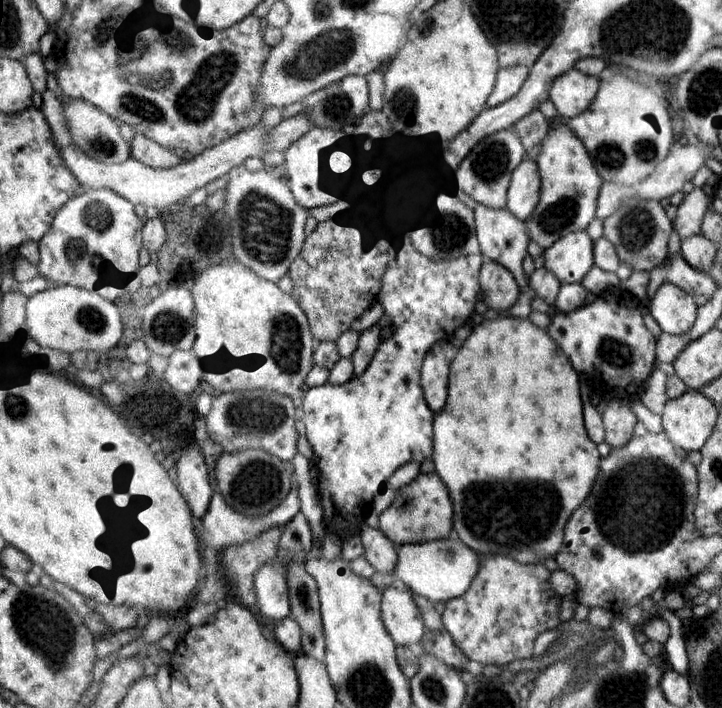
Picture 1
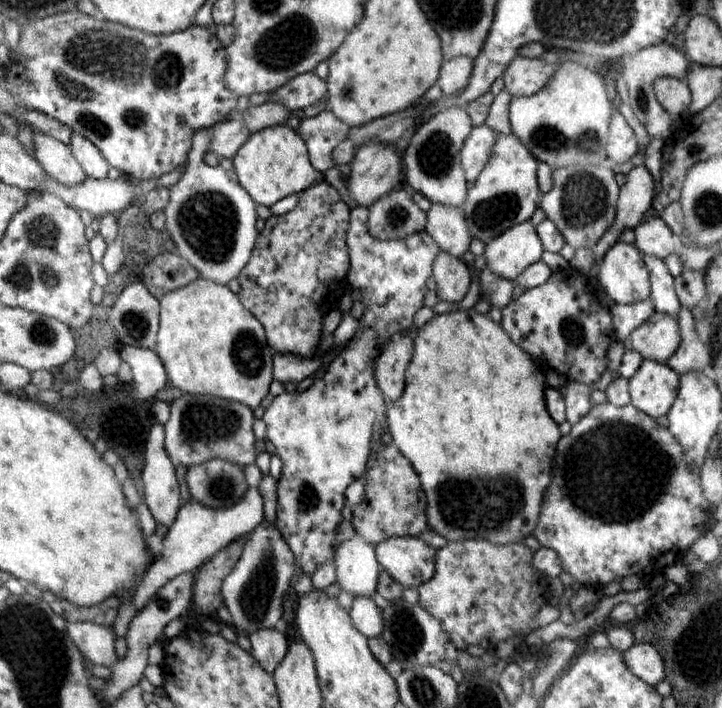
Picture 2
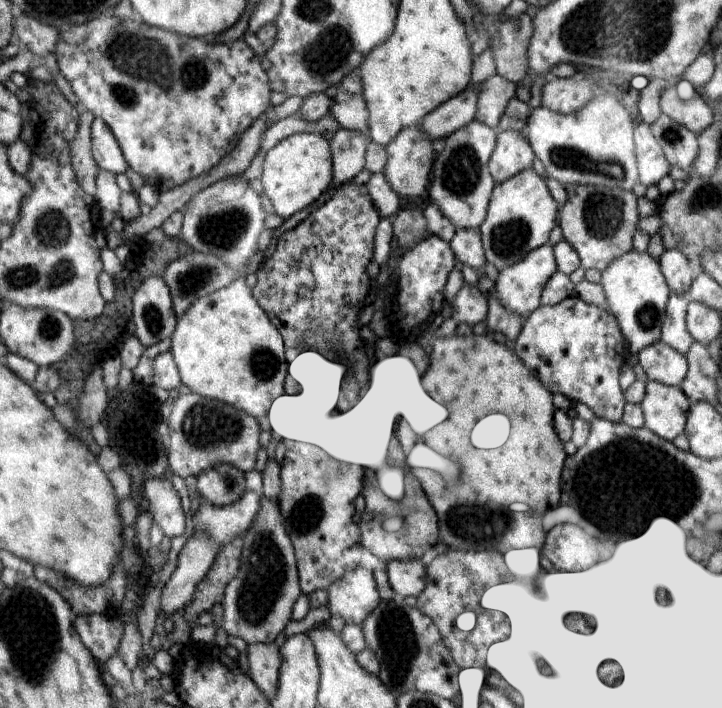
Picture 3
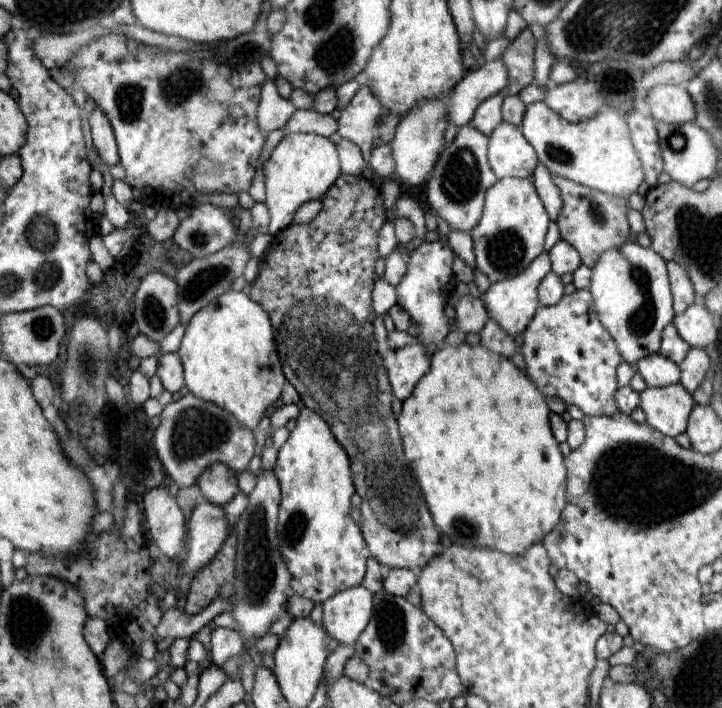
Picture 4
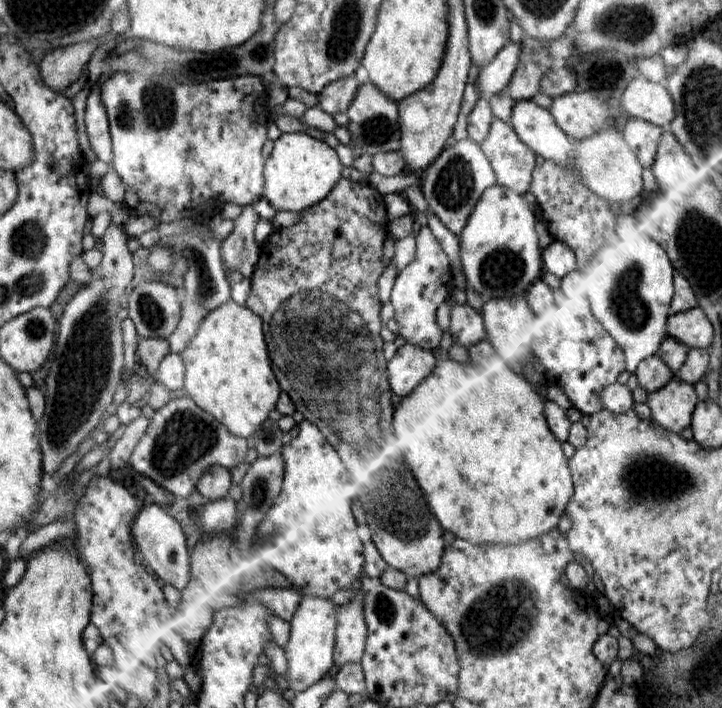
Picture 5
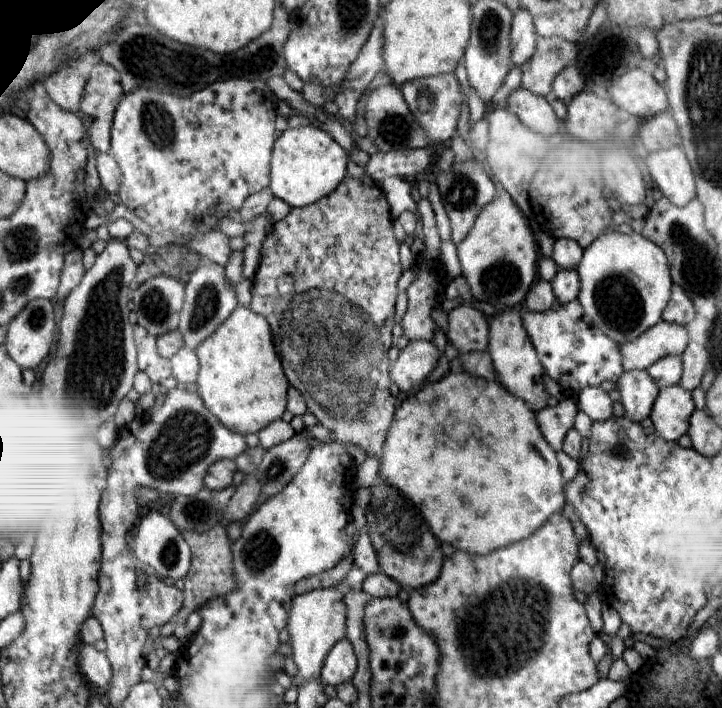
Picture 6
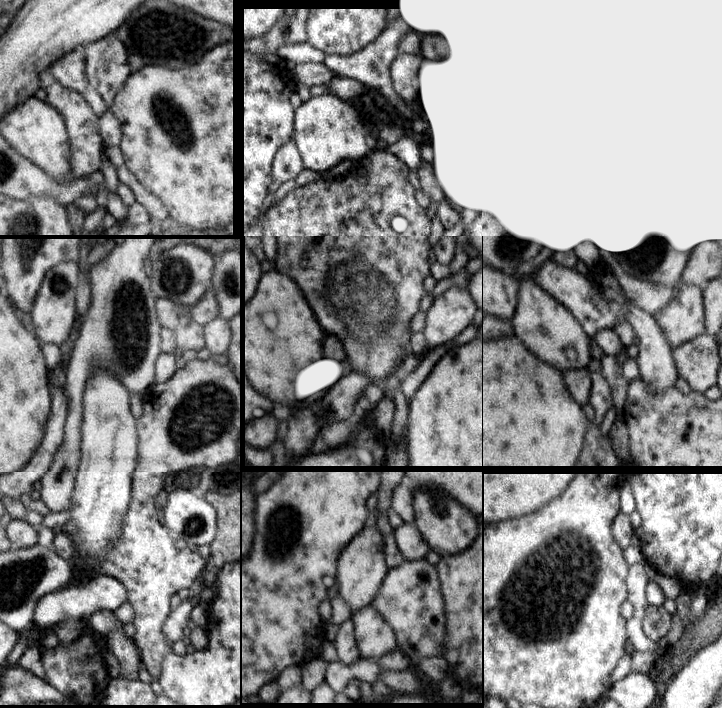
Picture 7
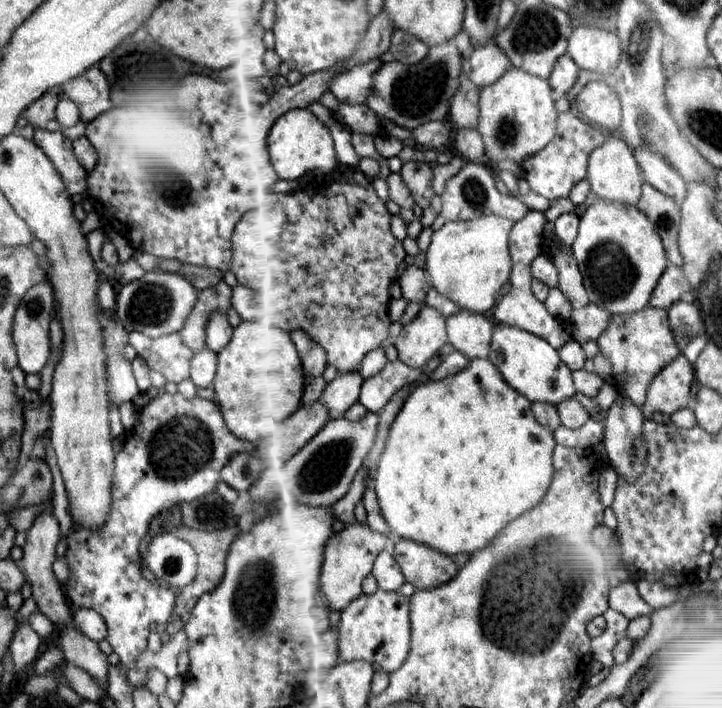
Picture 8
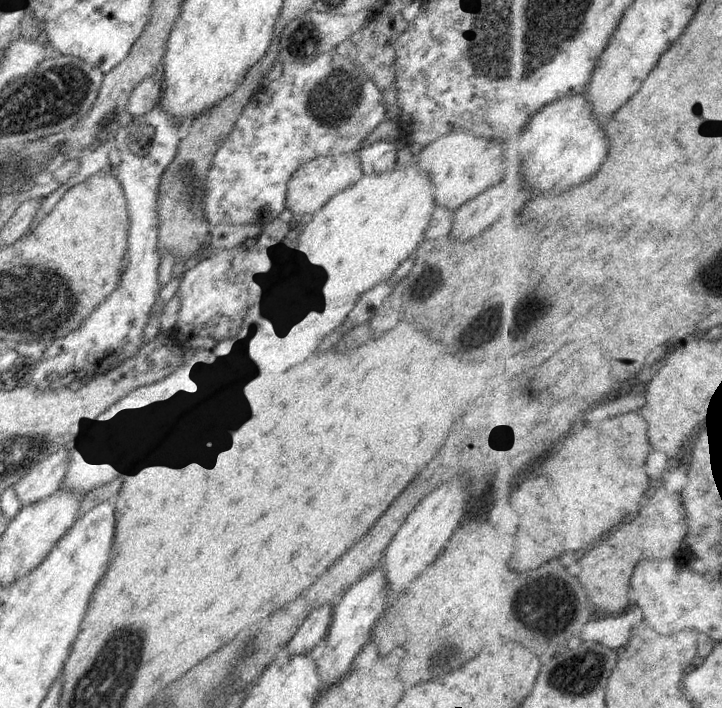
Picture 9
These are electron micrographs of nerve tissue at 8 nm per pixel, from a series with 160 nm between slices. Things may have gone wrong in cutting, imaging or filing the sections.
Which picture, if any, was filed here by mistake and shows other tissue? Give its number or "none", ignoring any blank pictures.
9

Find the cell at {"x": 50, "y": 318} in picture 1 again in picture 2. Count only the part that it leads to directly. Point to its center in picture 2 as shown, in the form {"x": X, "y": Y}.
{"x": 15, "y": 335}

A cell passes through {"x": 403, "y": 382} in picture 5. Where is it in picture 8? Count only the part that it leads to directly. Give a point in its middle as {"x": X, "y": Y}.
{"x": 427, "y": 333}

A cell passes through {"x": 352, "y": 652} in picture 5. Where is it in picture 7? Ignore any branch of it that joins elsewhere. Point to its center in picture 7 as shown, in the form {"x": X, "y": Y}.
{"x": 374, "y": 638}

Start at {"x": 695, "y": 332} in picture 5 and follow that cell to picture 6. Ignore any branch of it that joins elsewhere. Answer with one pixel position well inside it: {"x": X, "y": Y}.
{"x": 666, "y": 339}

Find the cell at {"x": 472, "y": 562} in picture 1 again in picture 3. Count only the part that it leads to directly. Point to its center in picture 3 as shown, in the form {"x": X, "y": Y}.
{"x": 409, "y": 579}

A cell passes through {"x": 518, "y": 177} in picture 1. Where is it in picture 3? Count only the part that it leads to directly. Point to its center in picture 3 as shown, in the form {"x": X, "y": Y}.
{"x": 514, "y": 155}

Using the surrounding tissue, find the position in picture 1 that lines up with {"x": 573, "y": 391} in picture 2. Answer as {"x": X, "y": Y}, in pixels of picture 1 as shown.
{"x": 609, "y": 416}

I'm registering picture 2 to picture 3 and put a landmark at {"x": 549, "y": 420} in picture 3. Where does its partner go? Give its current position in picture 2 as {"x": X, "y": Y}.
{"x": 537, "y": 403}

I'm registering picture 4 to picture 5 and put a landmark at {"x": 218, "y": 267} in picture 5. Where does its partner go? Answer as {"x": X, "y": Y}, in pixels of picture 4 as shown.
{"x": 222, "y": 263}

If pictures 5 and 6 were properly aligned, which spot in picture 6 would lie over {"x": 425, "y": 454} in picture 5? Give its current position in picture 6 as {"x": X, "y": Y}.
{"x": 421, "y": 458}

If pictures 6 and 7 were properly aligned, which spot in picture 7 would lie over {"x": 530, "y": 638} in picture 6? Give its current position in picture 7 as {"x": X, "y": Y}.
{"x": 566, "y": 595}

